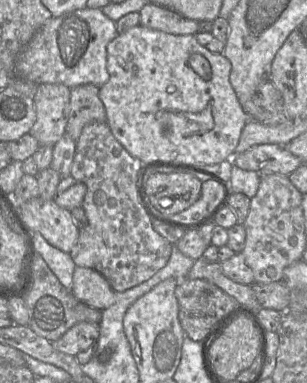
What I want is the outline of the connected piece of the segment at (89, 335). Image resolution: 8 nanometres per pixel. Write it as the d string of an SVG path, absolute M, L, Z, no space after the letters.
M80 322L72 326L58 340L52 342L55 349L60 352L76 356L97 342L100 325L93 322Z

